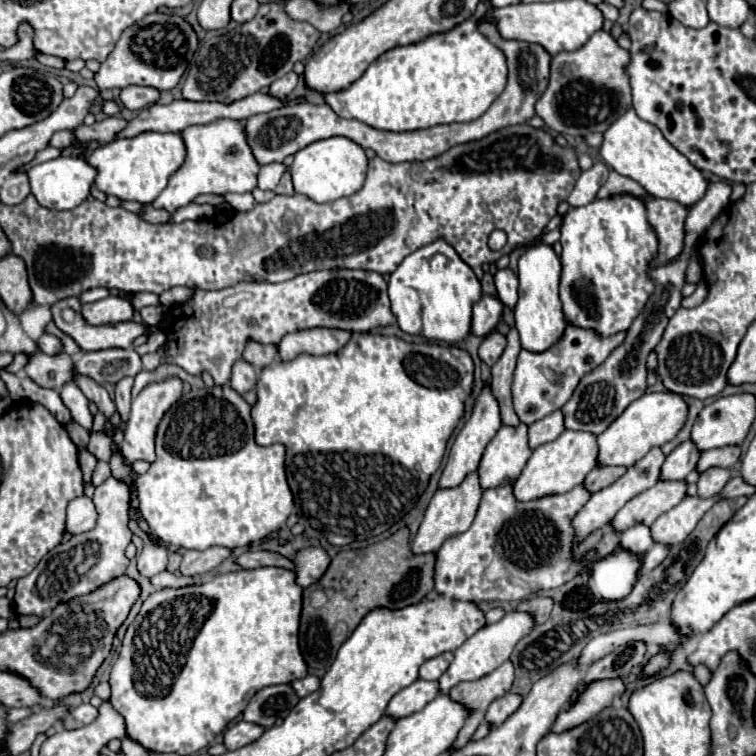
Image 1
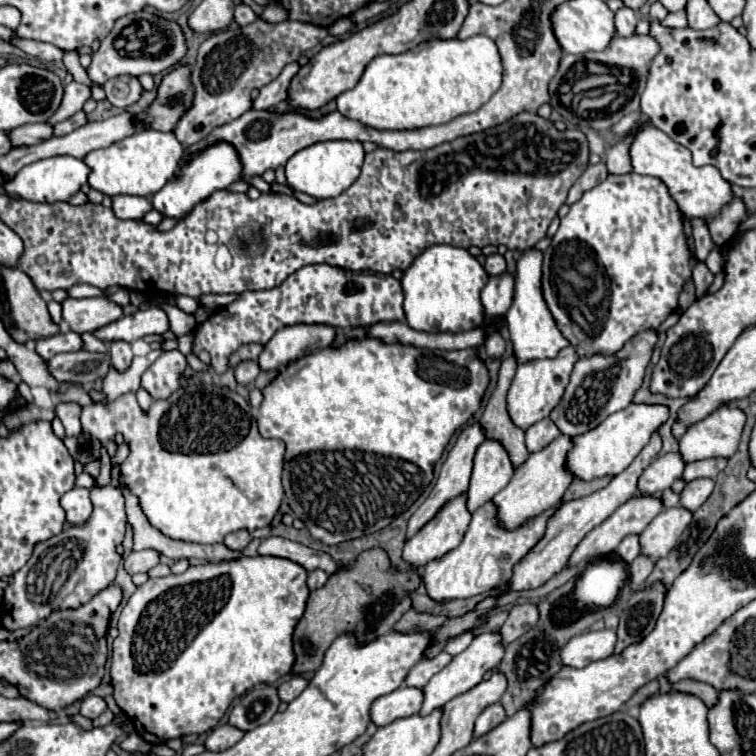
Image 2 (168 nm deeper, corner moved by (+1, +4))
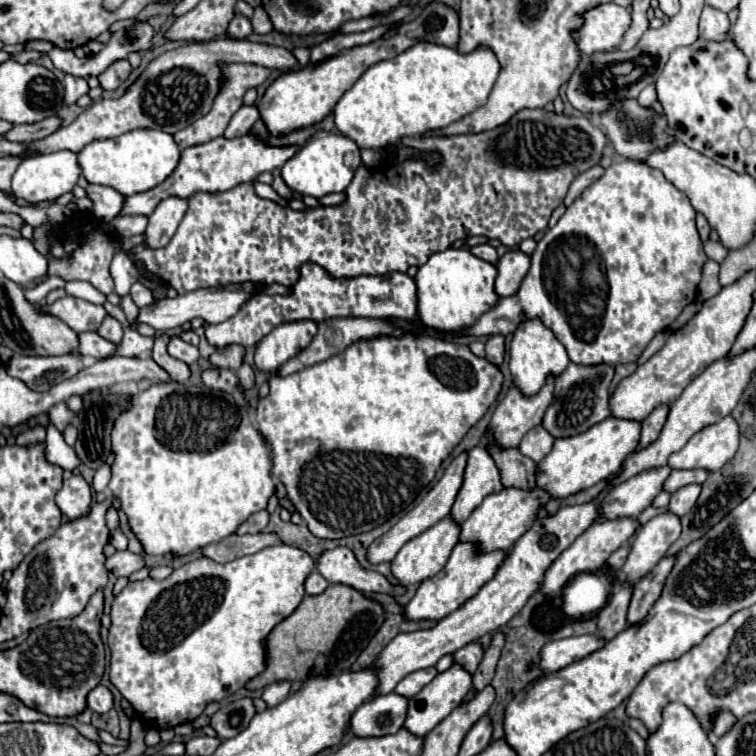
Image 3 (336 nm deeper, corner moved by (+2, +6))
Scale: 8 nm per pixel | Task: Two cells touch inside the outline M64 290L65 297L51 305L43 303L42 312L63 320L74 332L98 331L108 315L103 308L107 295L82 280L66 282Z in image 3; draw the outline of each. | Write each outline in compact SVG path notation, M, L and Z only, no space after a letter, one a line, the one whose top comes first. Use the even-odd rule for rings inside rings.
M73 280L66 282L64 290L66 295L80 298L80 300L87 300L92 304L103 305L107 302L107 295L98 291L87 281Z
M65 295L53 304L43 303L42 312L63 320L74 332L98 331L107 312L103 305L92 304L87 300Z

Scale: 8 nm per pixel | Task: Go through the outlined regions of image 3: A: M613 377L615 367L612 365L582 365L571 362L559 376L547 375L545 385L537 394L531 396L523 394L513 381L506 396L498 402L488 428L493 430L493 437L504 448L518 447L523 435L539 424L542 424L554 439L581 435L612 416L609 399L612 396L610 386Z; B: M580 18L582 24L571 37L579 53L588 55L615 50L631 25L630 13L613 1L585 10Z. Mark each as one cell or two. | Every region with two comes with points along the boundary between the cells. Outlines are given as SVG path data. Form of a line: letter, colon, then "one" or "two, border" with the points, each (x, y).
A: two, border (556, 377), (552, 399), (542, 416), (542, 423)
B: one

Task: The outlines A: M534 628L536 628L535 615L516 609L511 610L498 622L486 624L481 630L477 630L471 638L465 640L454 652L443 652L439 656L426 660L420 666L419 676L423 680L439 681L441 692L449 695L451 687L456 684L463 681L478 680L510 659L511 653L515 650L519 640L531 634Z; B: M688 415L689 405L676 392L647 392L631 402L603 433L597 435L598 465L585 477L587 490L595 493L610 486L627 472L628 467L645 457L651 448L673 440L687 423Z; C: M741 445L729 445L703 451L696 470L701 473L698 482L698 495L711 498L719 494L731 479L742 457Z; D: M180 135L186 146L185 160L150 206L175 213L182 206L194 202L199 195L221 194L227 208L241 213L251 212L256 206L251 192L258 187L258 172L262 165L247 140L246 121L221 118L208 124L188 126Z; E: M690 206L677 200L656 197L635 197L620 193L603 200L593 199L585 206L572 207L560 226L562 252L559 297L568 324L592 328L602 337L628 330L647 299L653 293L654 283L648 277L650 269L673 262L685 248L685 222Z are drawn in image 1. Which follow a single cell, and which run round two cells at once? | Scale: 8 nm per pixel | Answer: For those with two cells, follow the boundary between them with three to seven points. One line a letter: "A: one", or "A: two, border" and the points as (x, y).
A: two, border (454, 652), (450, 663), (438, 678), (439, 680)
B: two, border (598, 464), (625, 465), (627, 467)
C: two, border (732, 469), (713, 466), (701, 473)
D: two, border (250, 193), (248, 191), (243, 193), (226, 192), (223, 195)
E: two, border (640, 197), (657, 243), (656, 253), (648, 262), (650, 268)

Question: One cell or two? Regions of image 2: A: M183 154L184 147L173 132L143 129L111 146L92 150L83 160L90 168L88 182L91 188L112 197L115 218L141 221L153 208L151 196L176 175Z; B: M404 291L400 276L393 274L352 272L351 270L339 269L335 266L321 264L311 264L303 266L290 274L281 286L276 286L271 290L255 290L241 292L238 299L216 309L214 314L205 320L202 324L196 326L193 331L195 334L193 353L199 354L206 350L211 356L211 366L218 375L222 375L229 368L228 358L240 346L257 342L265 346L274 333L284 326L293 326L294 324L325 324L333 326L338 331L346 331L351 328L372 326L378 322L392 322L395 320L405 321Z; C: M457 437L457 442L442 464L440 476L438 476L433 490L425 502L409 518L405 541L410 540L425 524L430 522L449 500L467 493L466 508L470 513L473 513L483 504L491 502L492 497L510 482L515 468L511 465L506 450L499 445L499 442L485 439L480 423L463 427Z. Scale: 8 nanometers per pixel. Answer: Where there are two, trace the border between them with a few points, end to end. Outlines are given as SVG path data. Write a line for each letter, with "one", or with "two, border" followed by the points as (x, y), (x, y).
A: two, border (111, 196), (135, 194), (150, 199)
B: one
C: two, border (484, 438), (477, 446), (472, 458), (472, 471), (468, 481), (467, 492)

